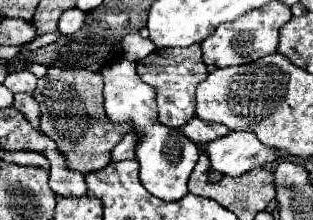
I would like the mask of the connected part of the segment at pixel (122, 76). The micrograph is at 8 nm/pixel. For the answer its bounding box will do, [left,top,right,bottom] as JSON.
[102,58,198,202]

